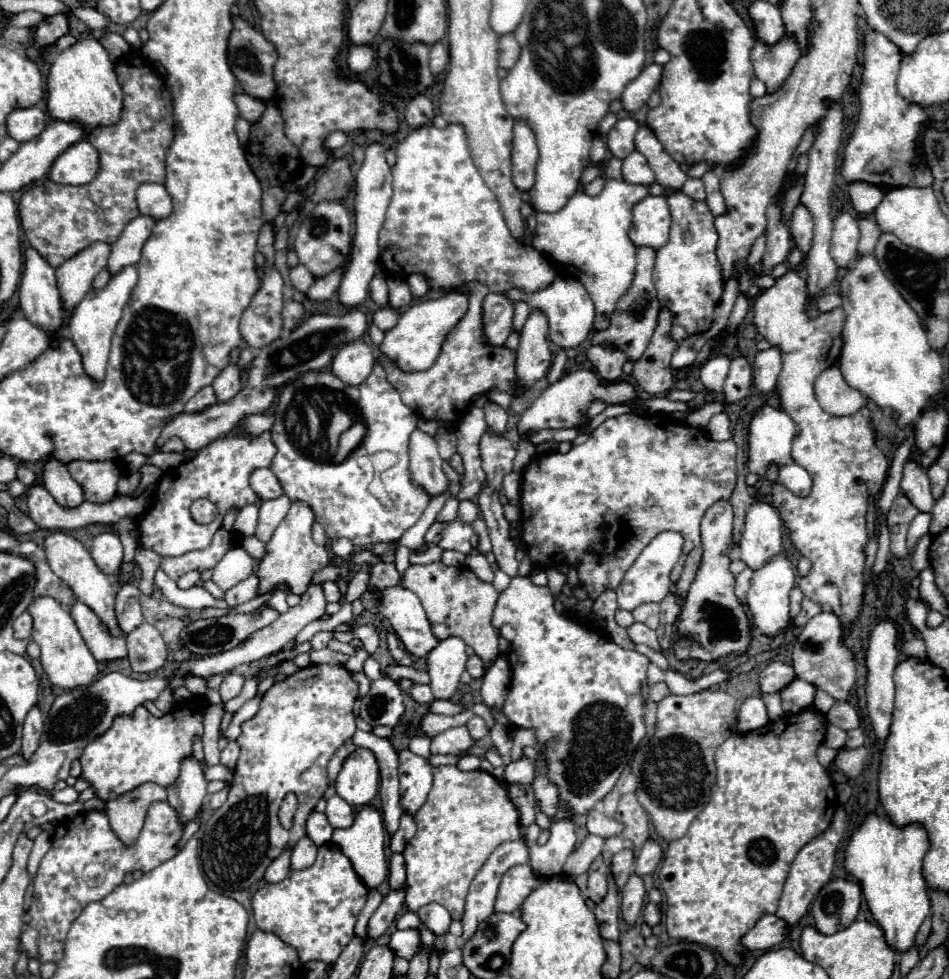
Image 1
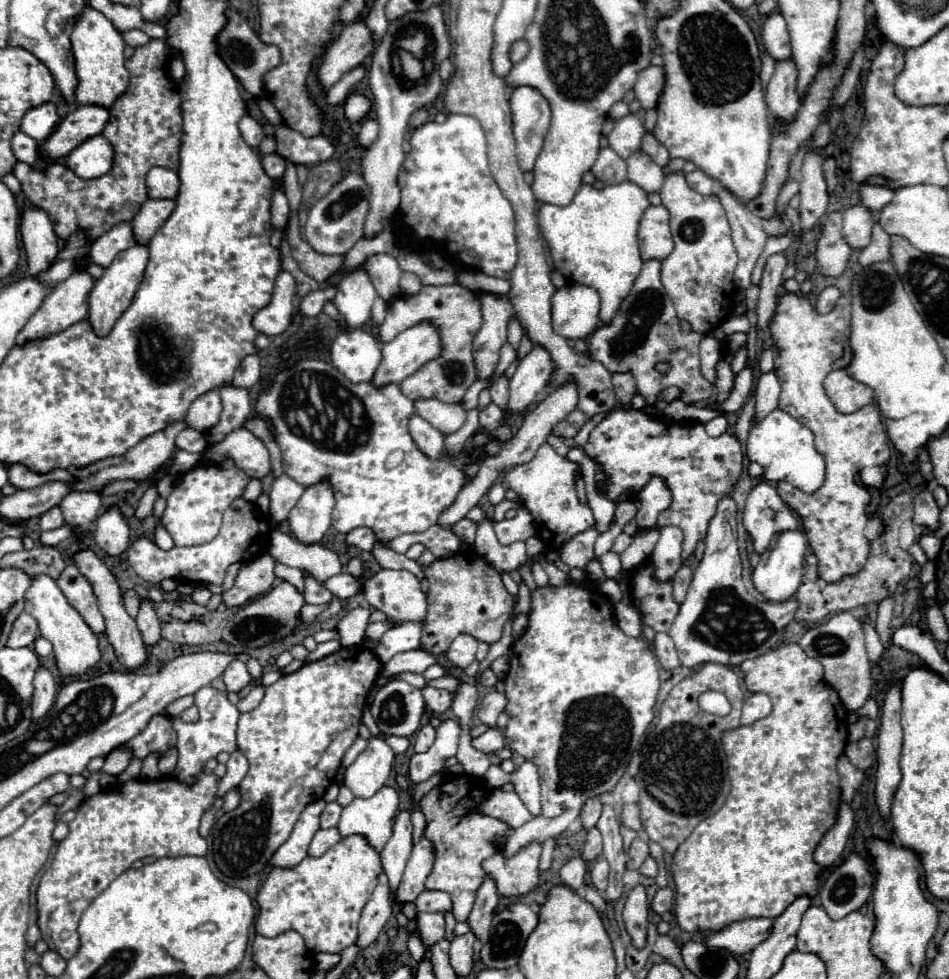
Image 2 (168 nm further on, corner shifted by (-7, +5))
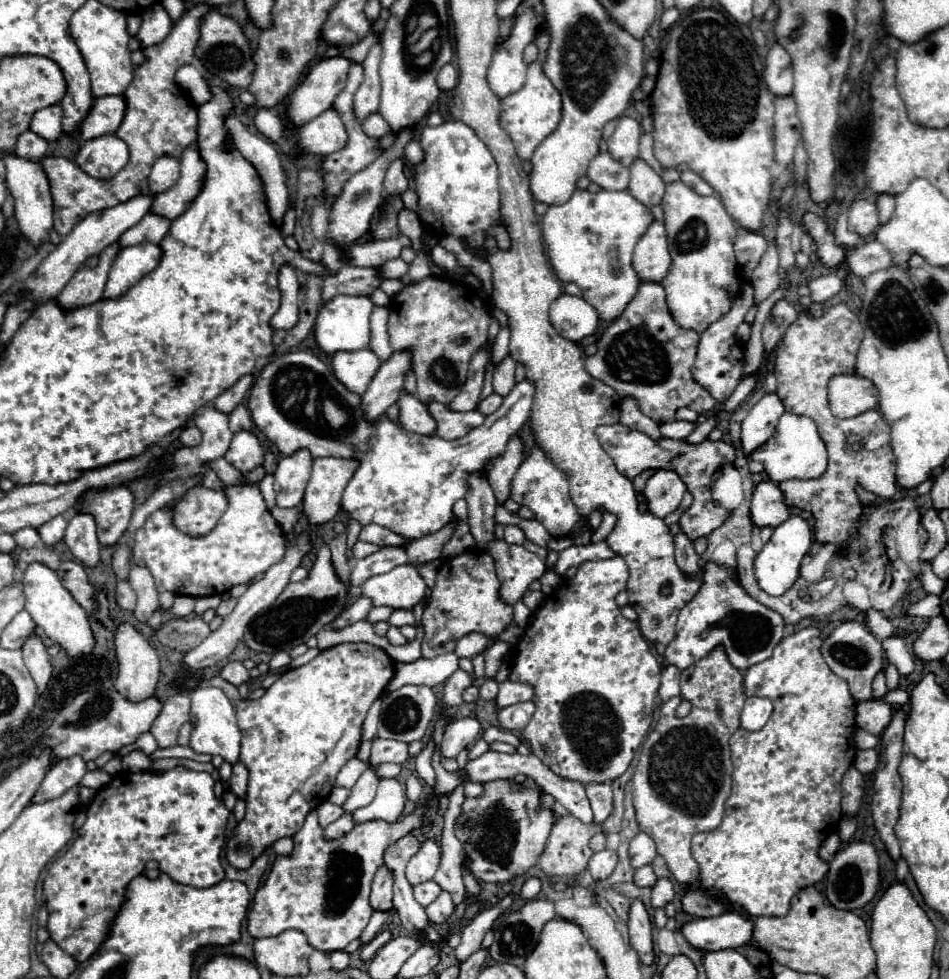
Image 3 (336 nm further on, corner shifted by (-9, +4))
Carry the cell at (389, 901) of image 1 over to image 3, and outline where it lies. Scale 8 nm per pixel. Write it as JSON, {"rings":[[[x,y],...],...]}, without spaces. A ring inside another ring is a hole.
{"rings":[[[433,840],[423,842],[419,852],[407,864],[407,880],[413,886],[431,880],[439,868],[439,862],[441,862],[441,848]]]}

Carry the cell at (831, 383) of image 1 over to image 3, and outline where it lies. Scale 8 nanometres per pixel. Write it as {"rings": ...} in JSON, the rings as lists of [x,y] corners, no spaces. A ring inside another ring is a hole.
{"rings":[[[833,376],[829,380],[829,408],[839,418],[855,418],[877,408],[877,390],[861,376]]]}

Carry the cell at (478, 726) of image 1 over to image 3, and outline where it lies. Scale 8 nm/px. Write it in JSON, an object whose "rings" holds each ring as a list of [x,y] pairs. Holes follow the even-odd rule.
{"rings":[[[505,680],[505,682],[499,684],[499,694],[497,694],[495,704],[497,704],[499,708],[513,706],[513,704],[519,704],[519,702],[527,702],[527,700],[531,700],[533,694],[535,694],[535,692],[533,692],[531,684]]]}

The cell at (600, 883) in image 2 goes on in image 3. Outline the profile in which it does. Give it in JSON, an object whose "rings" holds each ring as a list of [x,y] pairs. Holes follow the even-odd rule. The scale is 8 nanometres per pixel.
{"rings":[[[601,850],[591,856],[589,872],[595,880],[603,880],[613,872],[615,864],[617,864],[617,852],[615,850]]]}

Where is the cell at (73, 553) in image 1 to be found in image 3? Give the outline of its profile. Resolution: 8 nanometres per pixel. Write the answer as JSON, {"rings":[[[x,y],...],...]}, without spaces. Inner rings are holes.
{"rings":[[[121,624],[115,632],[115,650],[119,662],[119,676],[115,680],[115,690],[131,702],[141,702],[155,696],[155,688],[159,682],[159,656],[149,646],[149,642],[131,624]]]}

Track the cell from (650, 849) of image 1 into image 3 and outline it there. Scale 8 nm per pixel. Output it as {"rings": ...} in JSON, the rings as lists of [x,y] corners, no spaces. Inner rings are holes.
{"rings":[[[643,866],[643,868],[637,868],[635,870],[635,878],[633,878],[633,884],[635,886],[653,886],[657,882],[657,876],[653,872],[651,866]]]}

